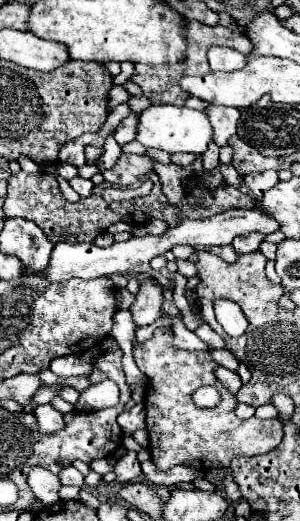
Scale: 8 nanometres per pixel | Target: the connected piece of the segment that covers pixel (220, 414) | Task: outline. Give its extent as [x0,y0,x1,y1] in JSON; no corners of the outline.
[134,327,282,471]

